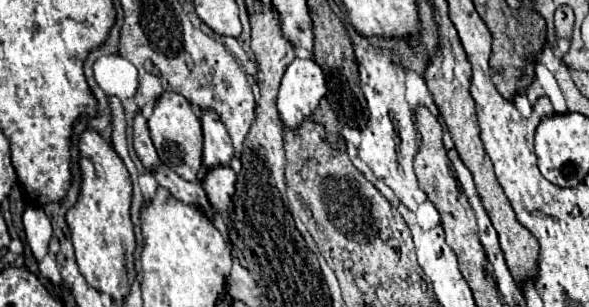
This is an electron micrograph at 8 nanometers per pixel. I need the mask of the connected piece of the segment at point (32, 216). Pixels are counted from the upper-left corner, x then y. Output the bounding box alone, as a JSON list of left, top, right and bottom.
[23,206,51,260]

